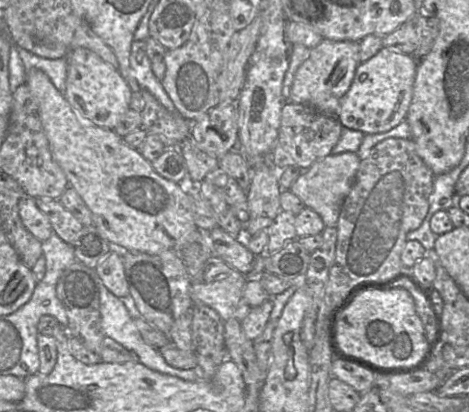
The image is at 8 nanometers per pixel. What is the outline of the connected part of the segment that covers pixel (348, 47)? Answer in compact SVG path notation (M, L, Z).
M322 40L310 49L309 56L298 68L288 101L312 106L326 116L336 116L339 101L349 90L360 64L358 54L358 42Z

